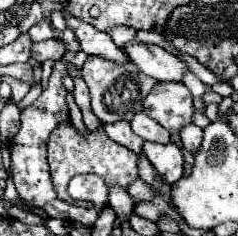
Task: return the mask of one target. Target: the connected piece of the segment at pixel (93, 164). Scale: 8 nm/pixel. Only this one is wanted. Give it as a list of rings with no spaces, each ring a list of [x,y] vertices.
[[[63,124],[51,134],[47,142],[47,154],[49,154],[49,168],[51,168],[51,180],[53,180],[55,192],[63,200],[71,198],[67,194],[67,184],[77,174],[97,174],[105,178],[107,184],[113,184],[113,186],[119,184],[123,188],[127,188],[133,180],[139,178],[137,174],[139,156],[123,146],[117,146],[117,142],[109,140],[103,128],[99,128],[95,134],[87,132],[87,136],[79,136],[73,124]]]

